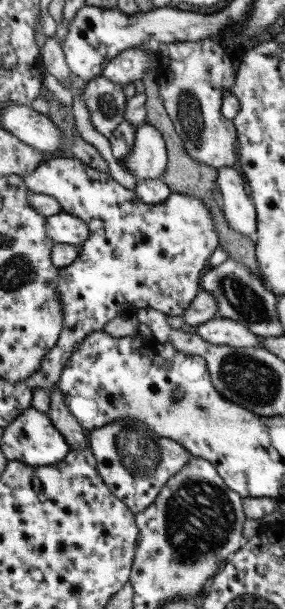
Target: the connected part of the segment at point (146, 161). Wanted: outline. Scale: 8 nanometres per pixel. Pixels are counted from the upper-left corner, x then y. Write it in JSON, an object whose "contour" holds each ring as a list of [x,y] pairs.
{"contour":[[[139,124],[135,130],[135,142],[129,156],[123,160],[117,158],[119,164],[137,179],[157,179],[163,174],[166,167],[166,148],[161,133],[149,124]]]}

